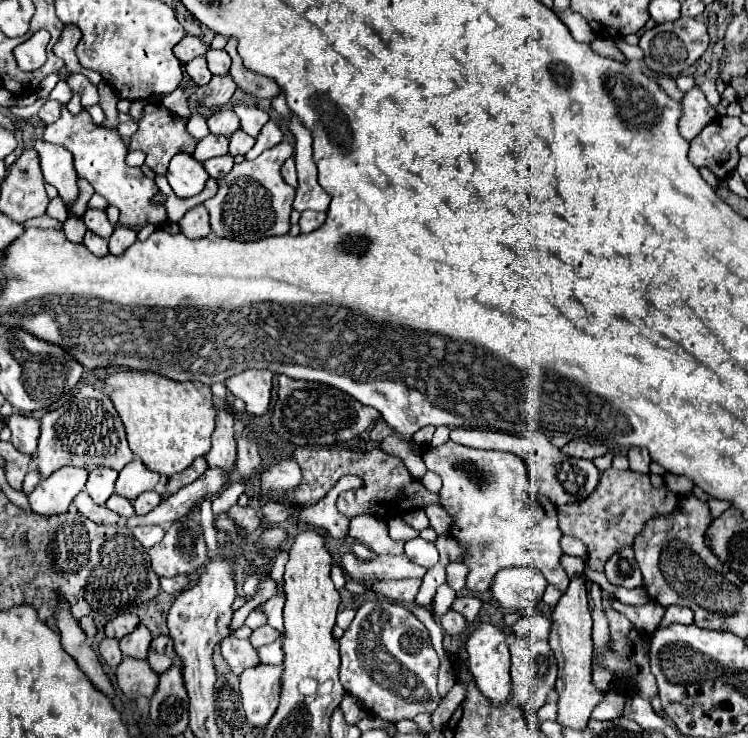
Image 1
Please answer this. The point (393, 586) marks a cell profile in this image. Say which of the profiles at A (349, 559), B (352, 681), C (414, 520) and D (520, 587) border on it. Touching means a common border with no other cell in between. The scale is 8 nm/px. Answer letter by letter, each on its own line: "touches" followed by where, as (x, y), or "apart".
A: touches (395, 579)
B: touches (388, 599)
C: apart
D: apart

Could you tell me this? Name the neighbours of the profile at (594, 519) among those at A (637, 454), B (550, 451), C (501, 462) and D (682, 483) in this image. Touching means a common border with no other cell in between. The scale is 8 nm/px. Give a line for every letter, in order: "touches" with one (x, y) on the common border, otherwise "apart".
A: touches (638, 471)
B: touches (585, 497)
C: touches (557, 522)
D: touches (672, 491)

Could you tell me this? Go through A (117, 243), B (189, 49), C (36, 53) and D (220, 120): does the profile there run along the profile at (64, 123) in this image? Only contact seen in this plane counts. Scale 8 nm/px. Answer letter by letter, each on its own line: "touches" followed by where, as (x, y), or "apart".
A: touches (127, 226)
B: apart
C: apart
D: apart

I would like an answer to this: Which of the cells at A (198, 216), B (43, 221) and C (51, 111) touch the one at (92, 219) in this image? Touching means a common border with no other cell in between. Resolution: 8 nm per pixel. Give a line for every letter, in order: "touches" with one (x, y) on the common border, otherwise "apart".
A: apart
B: apart
C: apart

